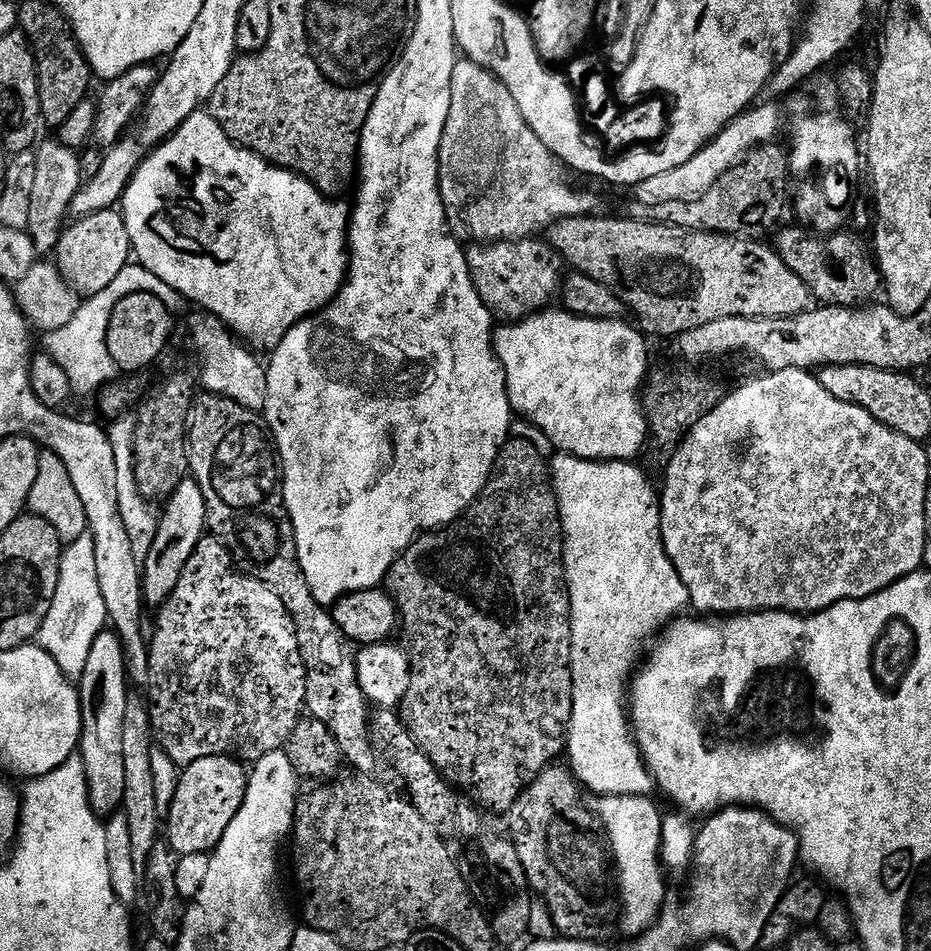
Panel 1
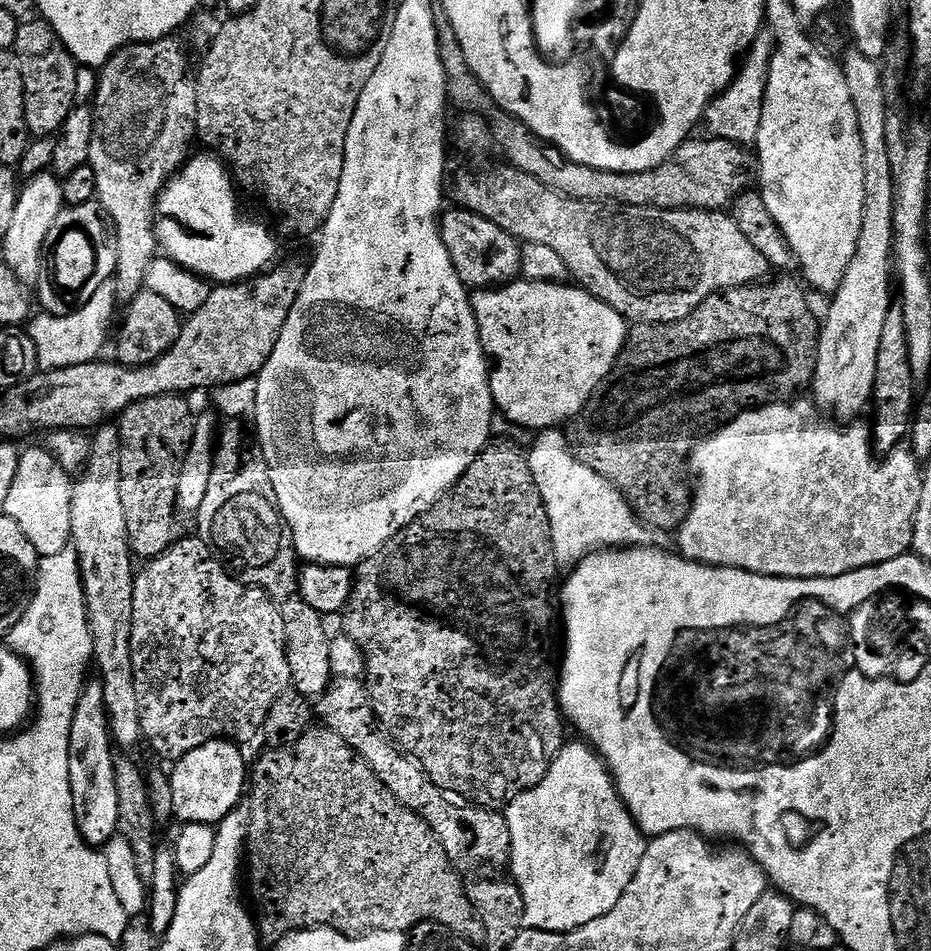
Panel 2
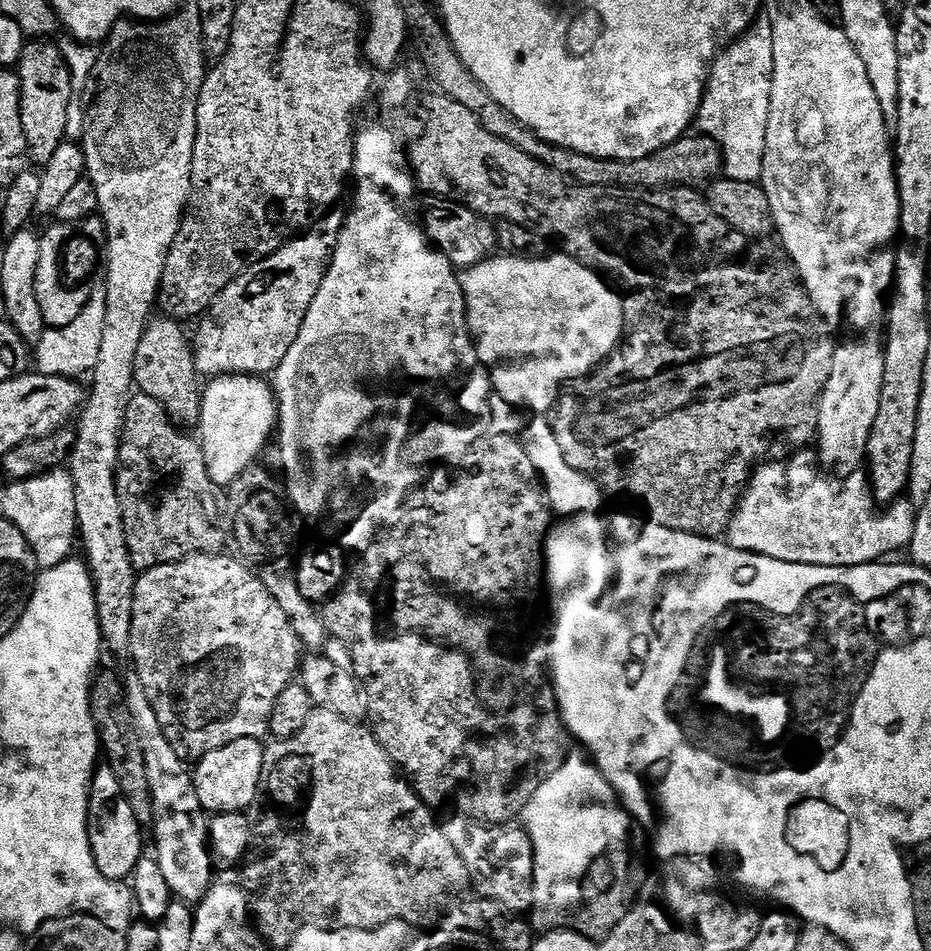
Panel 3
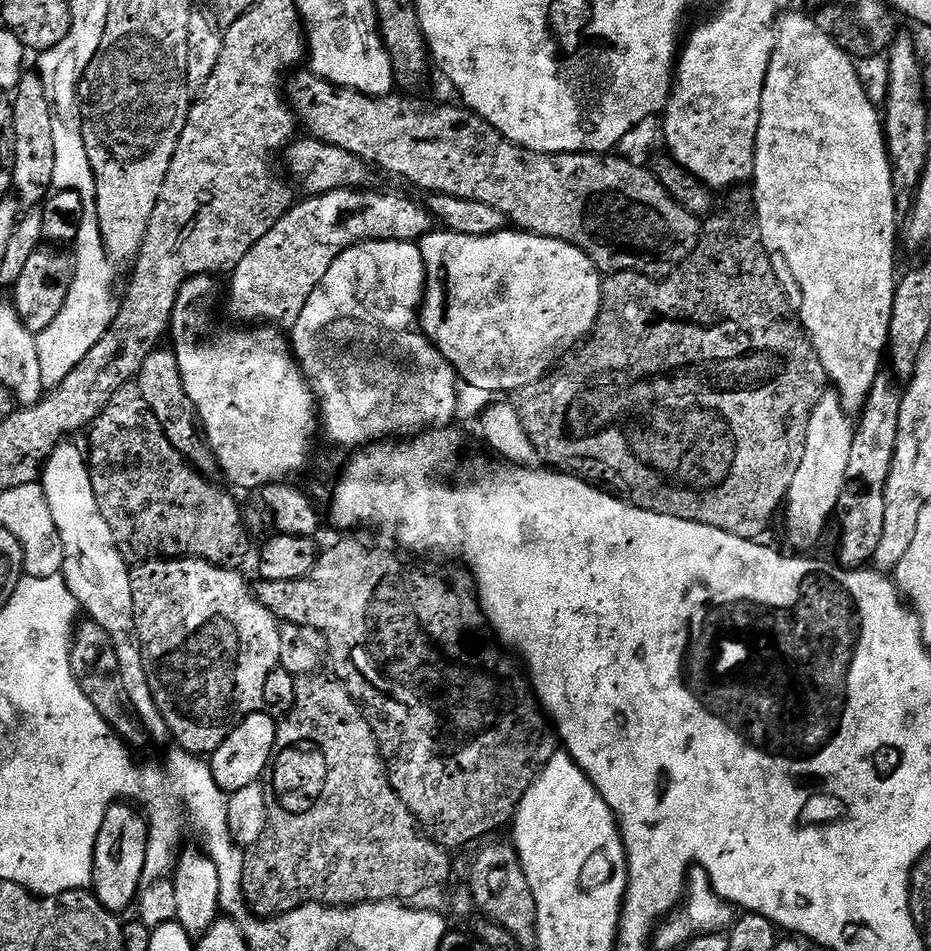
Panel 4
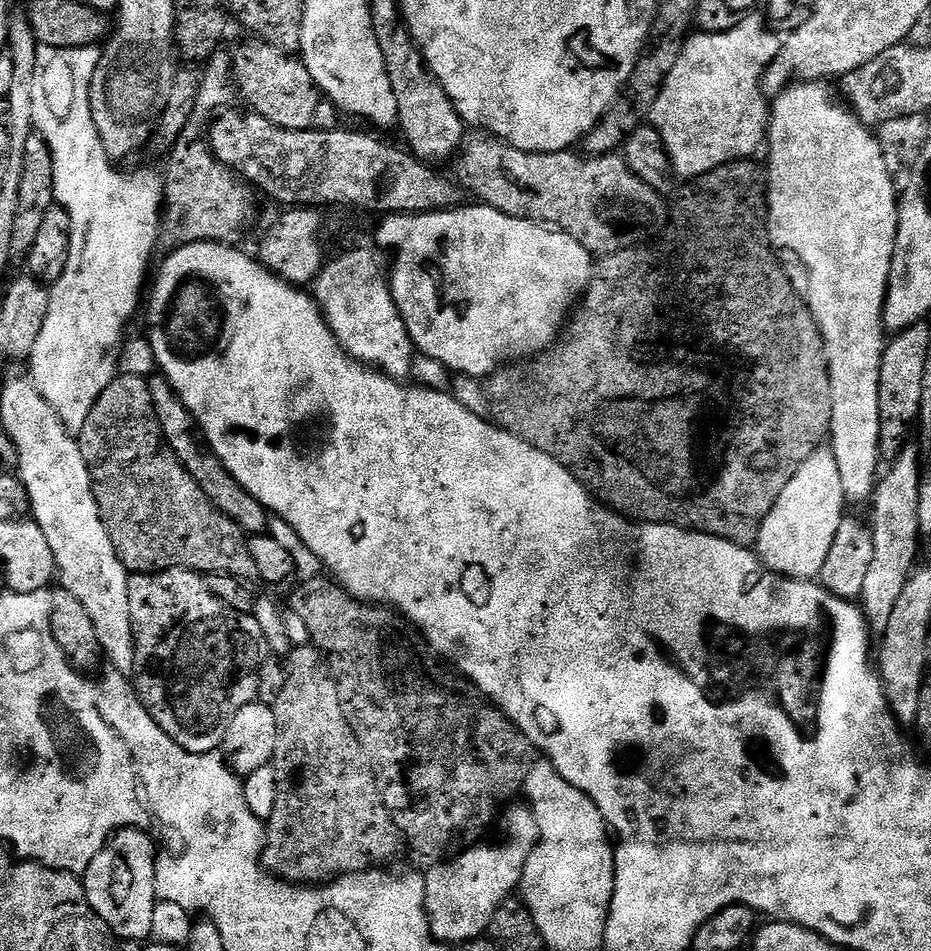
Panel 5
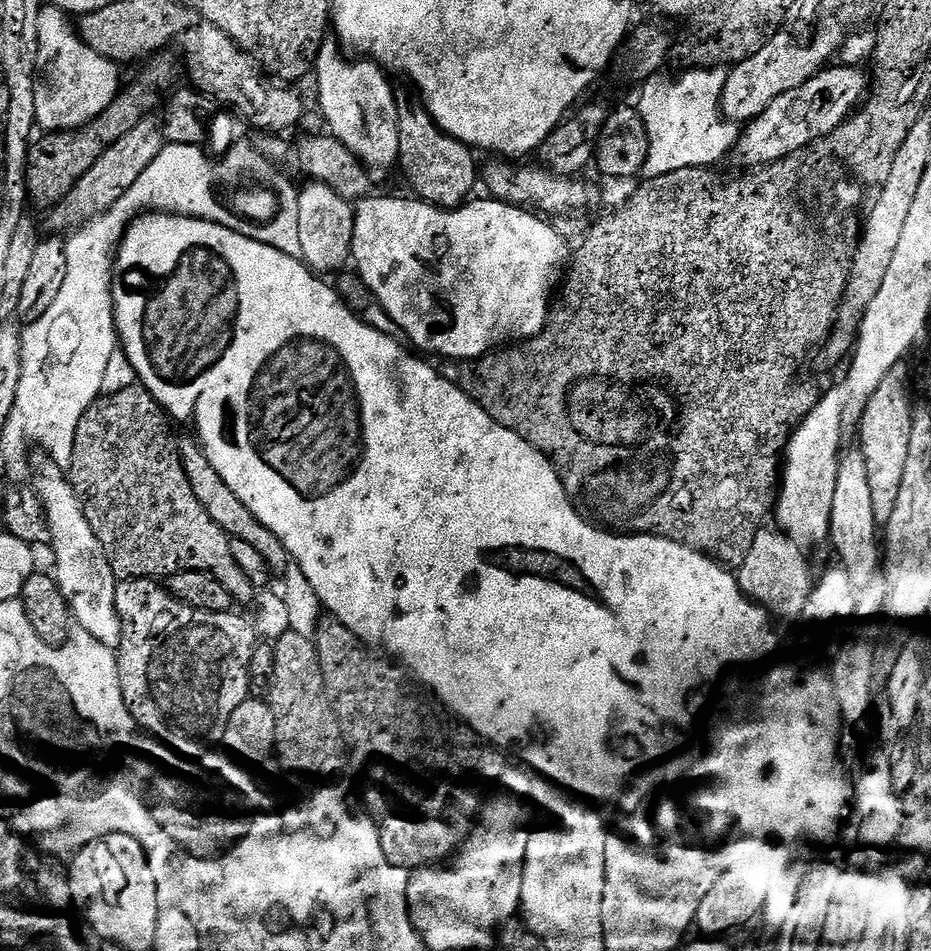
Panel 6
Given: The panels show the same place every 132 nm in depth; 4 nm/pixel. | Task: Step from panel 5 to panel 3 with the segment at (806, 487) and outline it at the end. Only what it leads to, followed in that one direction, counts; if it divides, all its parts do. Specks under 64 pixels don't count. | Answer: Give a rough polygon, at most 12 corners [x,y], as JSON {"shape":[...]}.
{"shape":[[879,343],[836,348],[814,405],[821,465],[865,451]]}

